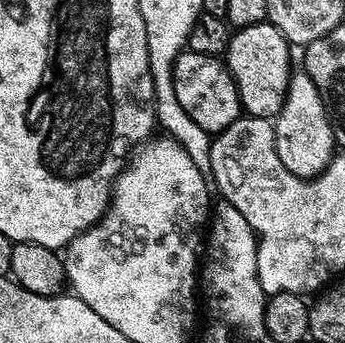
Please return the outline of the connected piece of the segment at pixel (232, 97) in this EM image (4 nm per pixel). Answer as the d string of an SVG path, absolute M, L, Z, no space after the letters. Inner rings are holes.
M183 49L174 61L172 85L176 89L176 101L180 101L184 113L188 113L188 117L192 117L200 129L211 133L223 131L243 114L234 78L219 56Z

